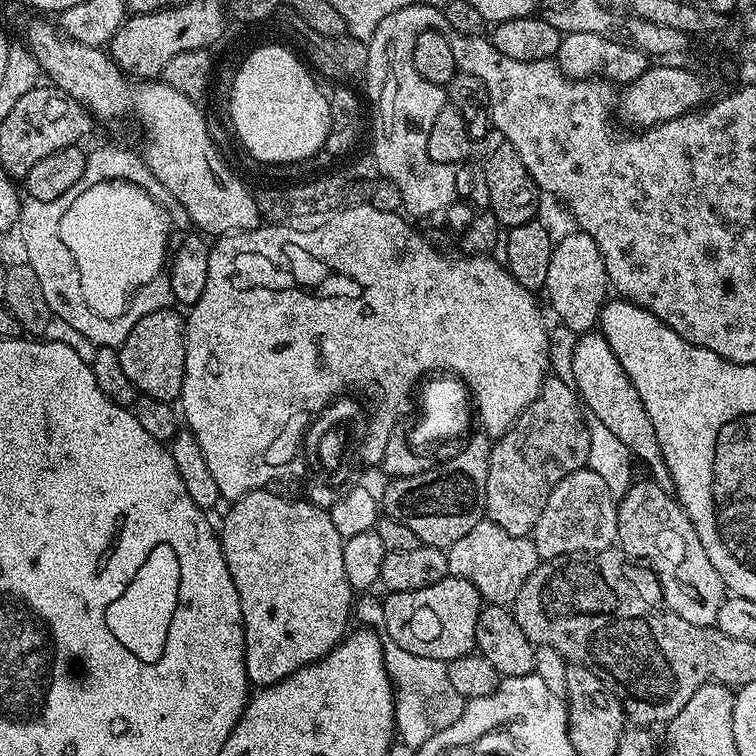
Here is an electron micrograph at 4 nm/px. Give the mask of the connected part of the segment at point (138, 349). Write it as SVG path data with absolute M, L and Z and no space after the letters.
M171 307L158 308L156 312L146 313L140 321L130 330L130 334L120 345L120 361L122 370L126 370L126 378L136 387L137 393L159 400L175 401L182 390L182 378L184 377L184 359L186 350L184 349L184 330L186 320L183 315L171 312Z

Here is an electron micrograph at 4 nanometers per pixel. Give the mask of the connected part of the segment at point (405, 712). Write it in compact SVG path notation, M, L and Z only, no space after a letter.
M388 642L384 644L384 665L392 677L392 687L396 694L396 732L403 744L415 749L421 748L426 738L458 722L466 697L454 690L445 661L410 654L397 644Z

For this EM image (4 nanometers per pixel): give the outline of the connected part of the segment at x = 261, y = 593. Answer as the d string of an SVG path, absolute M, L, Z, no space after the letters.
M261 490L248 492L241 500L235 501L233 510L219 525L218 535L220 537L220 549L230 570L230 578L234 578L234 586L238 590L238 598L242 602L242 618L244 619L244 653L246 654L246 674L249 685L267 686L282 682L290 674L294 674L299 668L321 660L330 649L336 647L344 639L349 631L348 615L351 617L354 612L354 589L350 582L346 582L346 569L342 567L342 550L345 539L340 536L338 529L331 521L331 514L328 510L309 503L307 499L287 500L278 498L278 494Z

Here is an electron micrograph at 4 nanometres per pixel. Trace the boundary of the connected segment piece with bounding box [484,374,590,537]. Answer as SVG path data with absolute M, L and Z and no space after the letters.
M549 375L534 402L522 410L512 429L492 445L484 503L487 519L502 526L506 534L531 537L554 486L574 474L574 470L585 467L588 454L590 430L582 400L573 385Z

